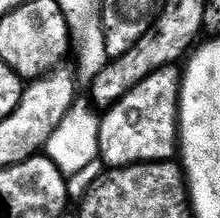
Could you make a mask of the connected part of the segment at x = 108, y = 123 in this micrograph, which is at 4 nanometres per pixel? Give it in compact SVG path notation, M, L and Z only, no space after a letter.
M177 67L157 69L144 77L118 103L105 109L99 126L99 157L102 164L110 164L106 166L115 169L127 168L129 164L175 159L180 148L178 97L182 94L182 78L183 73Z

